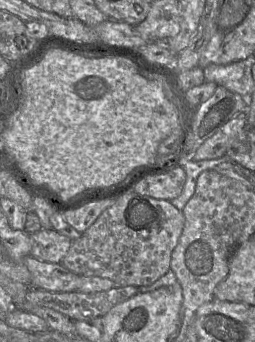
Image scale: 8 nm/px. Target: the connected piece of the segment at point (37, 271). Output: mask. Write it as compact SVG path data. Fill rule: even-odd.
M31 255L25 258L25 265L31 275L31 285L50 292L73 292L79 289L79 277L60 263L40 261Z

